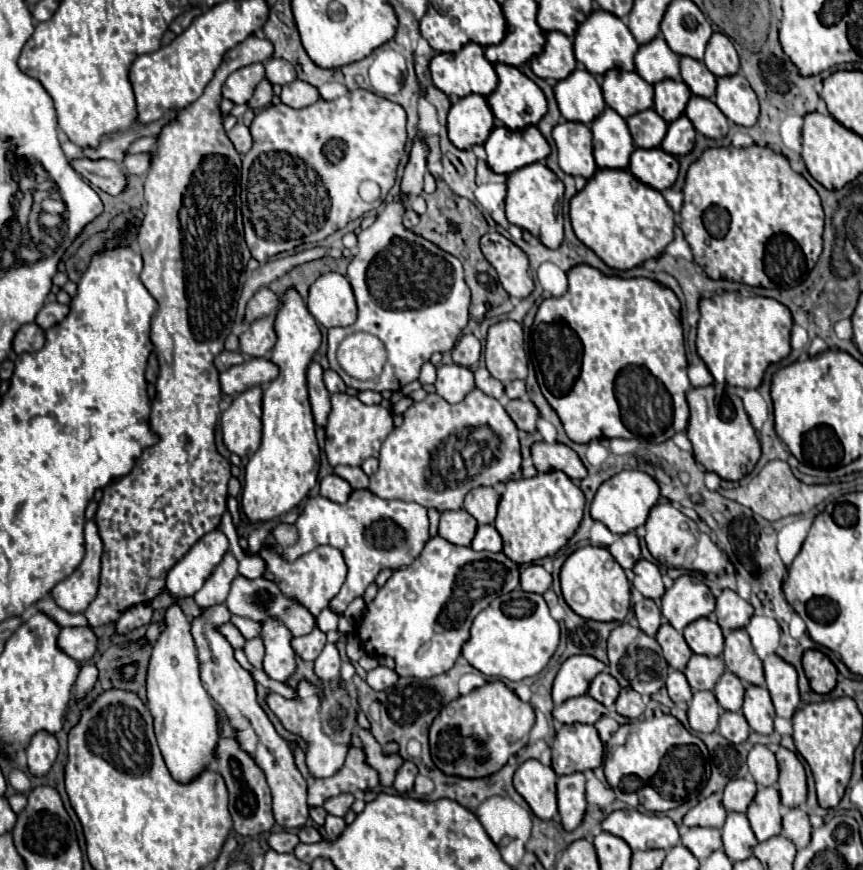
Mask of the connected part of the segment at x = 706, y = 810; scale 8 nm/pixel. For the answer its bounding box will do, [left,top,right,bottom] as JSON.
[683,793,725,829]

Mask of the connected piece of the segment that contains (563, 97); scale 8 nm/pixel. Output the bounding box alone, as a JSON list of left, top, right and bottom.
[555,69,605,125]

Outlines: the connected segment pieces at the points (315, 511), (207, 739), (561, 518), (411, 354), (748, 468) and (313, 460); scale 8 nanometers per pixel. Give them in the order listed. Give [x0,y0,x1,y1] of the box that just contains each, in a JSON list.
[[283,489,429,615],[147,601,217,783],[495,473,585,565],[329,197,471,391],[685,385,761,481],[241,287,321,521]]

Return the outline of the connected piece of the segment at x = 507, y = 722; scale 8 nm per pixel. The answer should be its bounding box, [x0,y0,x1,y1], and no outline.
[429,681,535,779]

